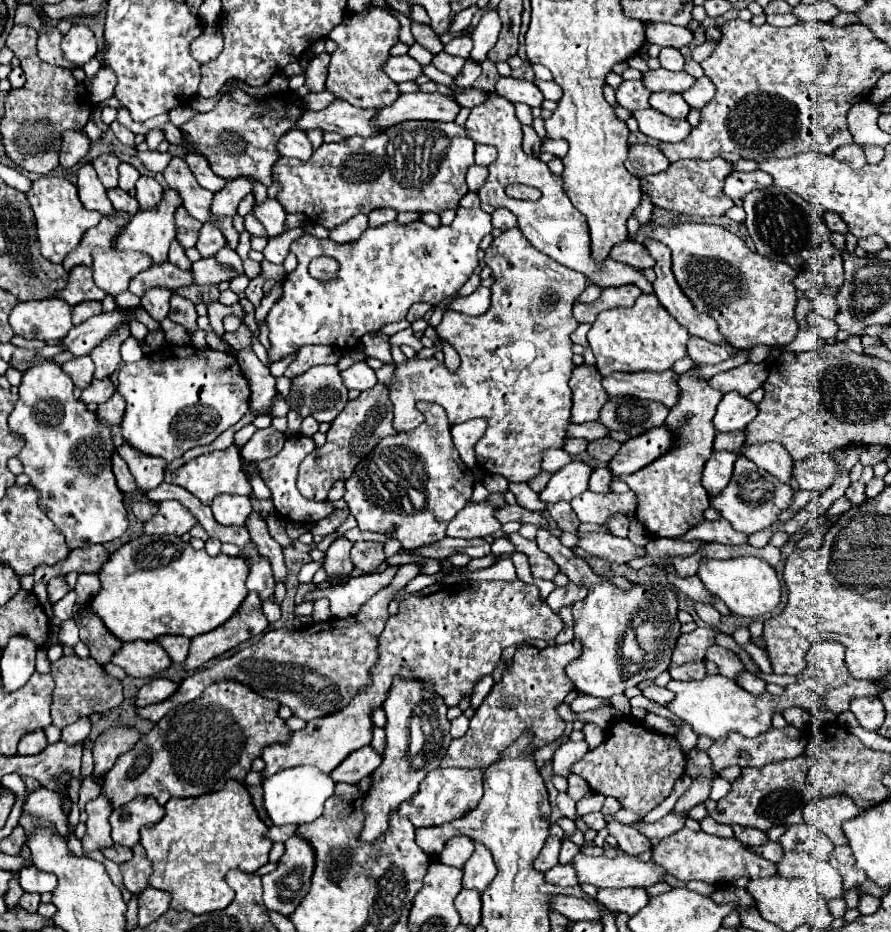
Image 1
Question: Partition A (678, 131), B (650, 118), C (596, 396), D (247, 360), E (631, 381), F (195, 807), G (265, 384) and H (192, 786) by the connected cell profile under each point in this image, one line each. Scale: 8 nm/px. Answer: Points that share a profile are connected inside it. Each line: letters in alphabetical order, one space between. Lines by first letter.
A B
C
D G
E
F
H

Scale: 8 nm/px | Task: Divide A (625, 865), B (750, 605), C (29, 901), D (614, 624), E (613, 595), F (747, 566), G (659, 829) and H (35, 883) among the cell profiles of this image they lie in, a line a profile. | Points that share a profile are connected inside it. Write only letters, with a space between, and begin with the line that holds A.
A
B F
C
D E
G
H

